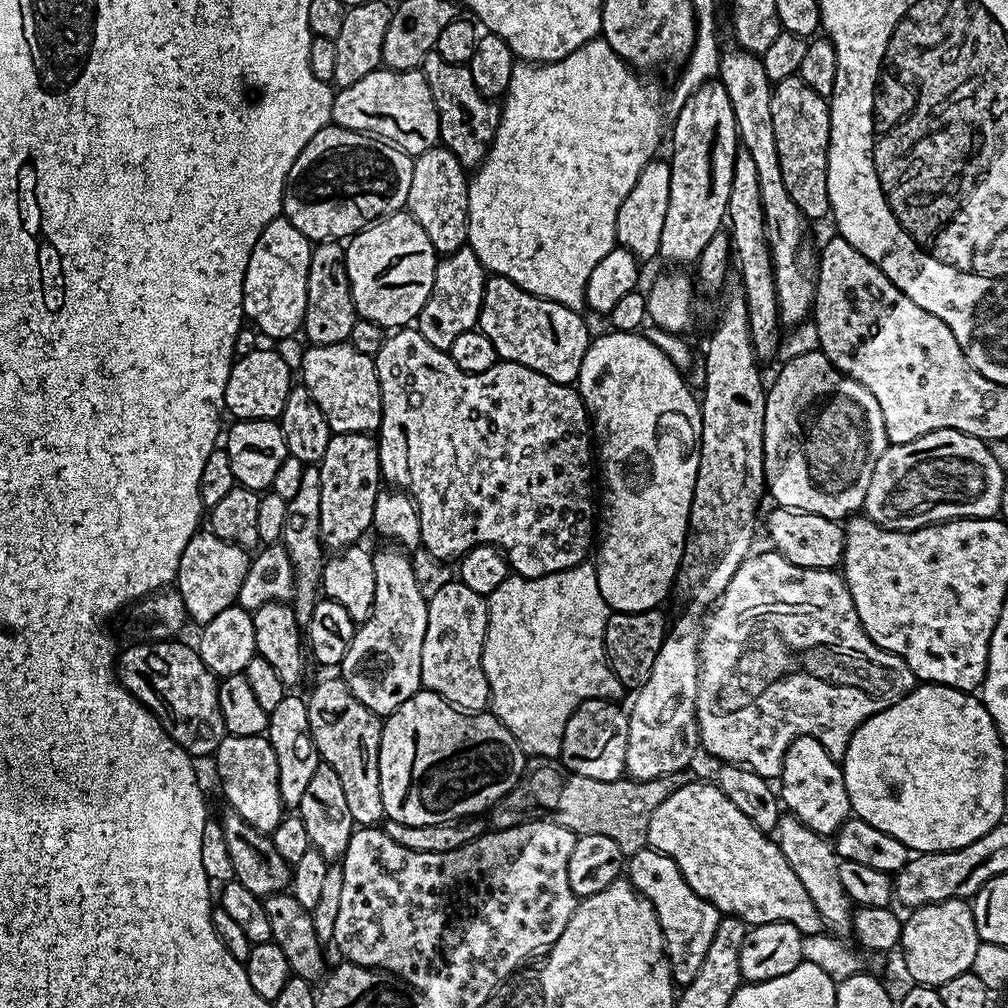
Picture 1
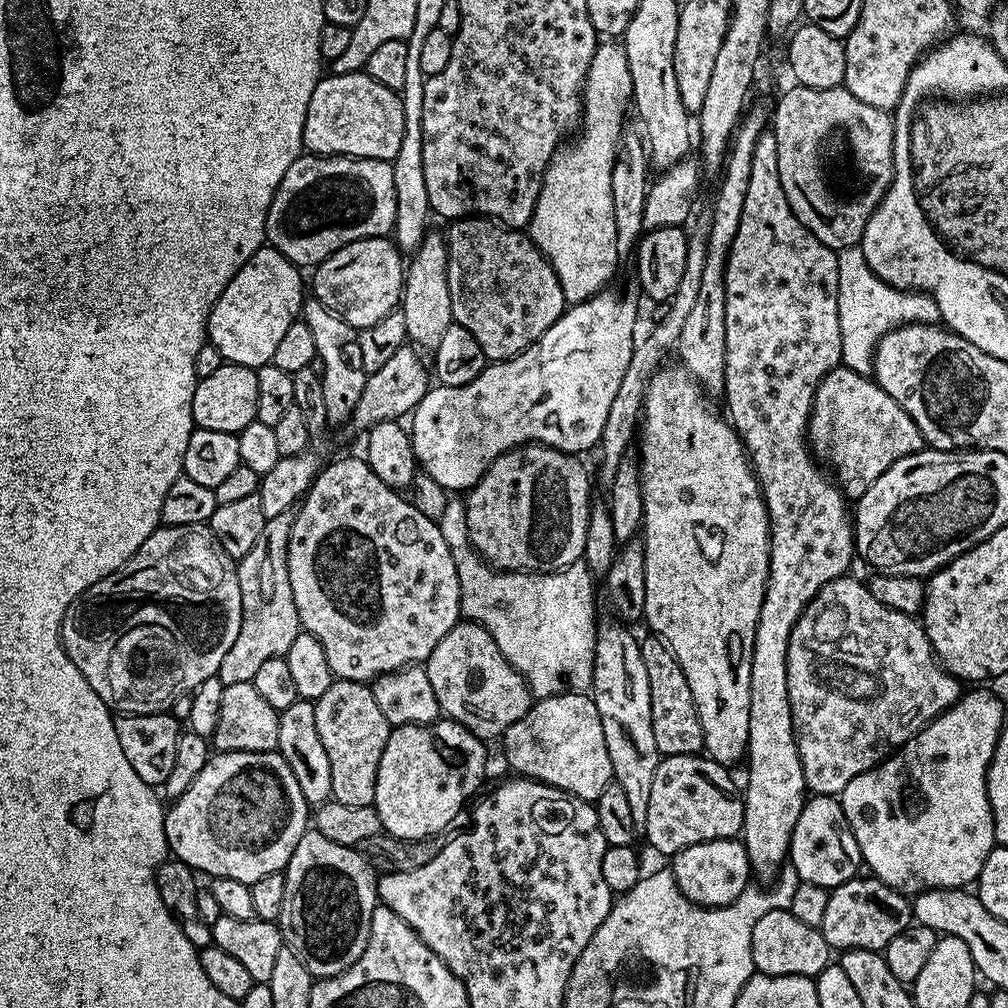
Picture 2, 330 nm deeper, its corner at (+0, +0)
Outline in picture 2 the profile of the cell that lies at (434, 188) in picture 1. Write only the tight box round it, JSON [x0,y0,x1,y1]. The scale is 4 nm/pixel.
[400,230,454,352]

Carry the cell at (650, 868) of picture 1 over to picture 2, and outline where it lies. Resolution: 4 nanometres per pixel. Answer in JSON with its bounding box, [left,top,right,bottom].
[670,838,750,908]

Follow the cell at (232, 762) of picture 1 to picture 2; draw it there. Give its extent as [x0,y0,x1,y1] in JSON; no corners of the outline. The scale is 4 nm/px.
[164,751,310,884]

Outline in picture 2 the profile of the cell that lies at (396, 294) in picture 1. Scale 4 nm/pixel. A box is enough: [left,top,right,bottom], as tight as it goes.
[310,236,406,330]

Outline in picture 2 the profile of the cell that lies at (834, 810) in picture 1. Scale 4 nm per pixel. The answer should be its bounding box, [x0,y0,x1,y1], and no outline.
[788,795,862,890]

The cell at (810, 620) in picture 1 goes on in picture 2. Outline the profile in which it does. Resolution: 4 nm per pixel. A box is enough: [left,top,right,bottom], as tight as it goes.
[786,574,962,796]

